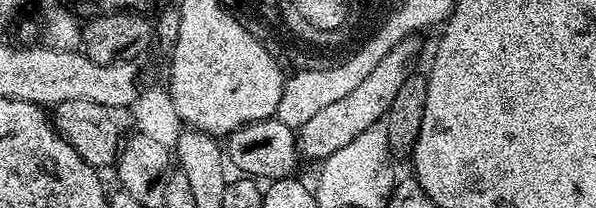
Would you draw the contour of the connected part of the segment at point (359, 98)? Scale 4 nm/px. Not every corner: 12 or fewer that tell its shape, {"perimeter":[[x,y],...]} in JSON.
{"perimeter":[[403,38],[354,92],[298,127],[301,155],[323,160],[387,115],[420,50]]}

